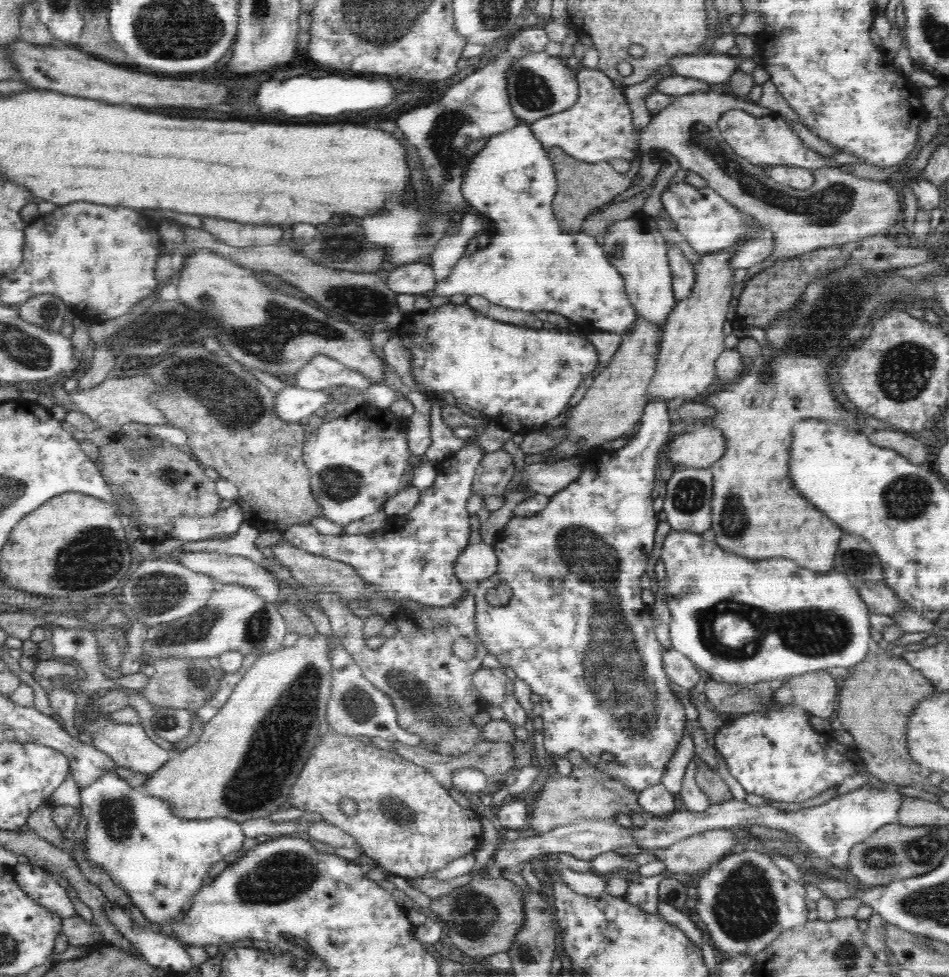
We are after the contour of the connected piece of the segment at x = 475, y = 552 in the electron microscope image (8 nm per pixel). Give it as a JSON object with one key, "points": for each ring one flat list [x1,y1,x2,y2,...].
{"points":[[486,543,468,544,454,562,454,575,464,585,475,585,498,572,494,547]]}

